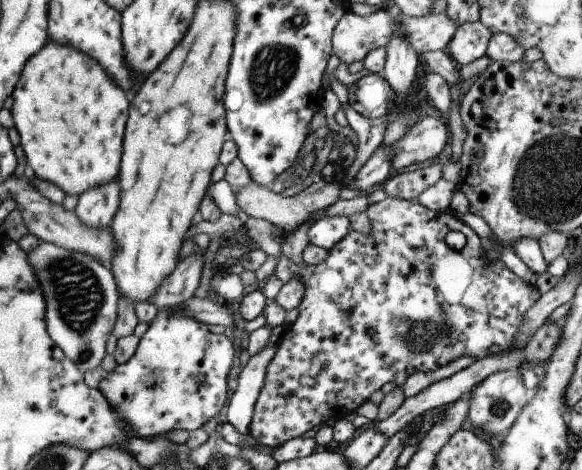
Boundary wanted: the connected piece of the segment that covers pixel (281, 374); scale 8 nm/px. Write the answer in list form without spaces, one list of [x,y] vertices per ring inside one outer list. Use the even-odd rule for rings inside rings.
[[[386,197],[381,202],[370,205],[366,211],[370,221],[372,221],[372,233],[360,233],[351,231],[336,248],[332,248],[330,255],[318,263],[318,265],[308,265],[303,260],[299,263],[294,263],[283,256],[276,268],[276,275],[288,283],[294,277],[300,277],[306,285],[307,295],[304,295],[302,303],[299,305],[299,315],[294,323],[289,326],[289,330],[282,334],[282,341],[278,347],[278,353],[274,356],[274,361],[268,365],[268,371],[265,377],[264,387],[258,397],[254,419],[250,425],[250,435],[254,439],[258,439],[262,445],[276,448],[284,445],[287,441],[296,439],[320,427],[326,421],[340,421],[345,417],[350,417],[352,413],[357,414],[358,409],[362,404],[370,400],[374,393],[380,391],[386,383],[395,383],[396,386],[402,387],[408,377],[412,377],[417,372],[432,372],[440,367],[452,363],[460,357],[470,357],[475,360],[481,360],[493,354],[493,352],[507,353],[514,347],[516,343],[516,335],[518,329],[524,323],[524,315],[536,305],[540,299],[540,291],[536,285],[526,283],[524,279],[518,277],[510,267],[502,261],[501,258],[494,254],[488,254],[485,248],[485,243],[482,240],[482,234],[472,229],[468,223],[464,223],[460,216],[451,211],[436,211],[427,208],[419,201],[403,200],[393,197]],[[450,231],[460,231],[466,237],[466,244],[461,250],[454,250],[446,243],[446,235]]]

